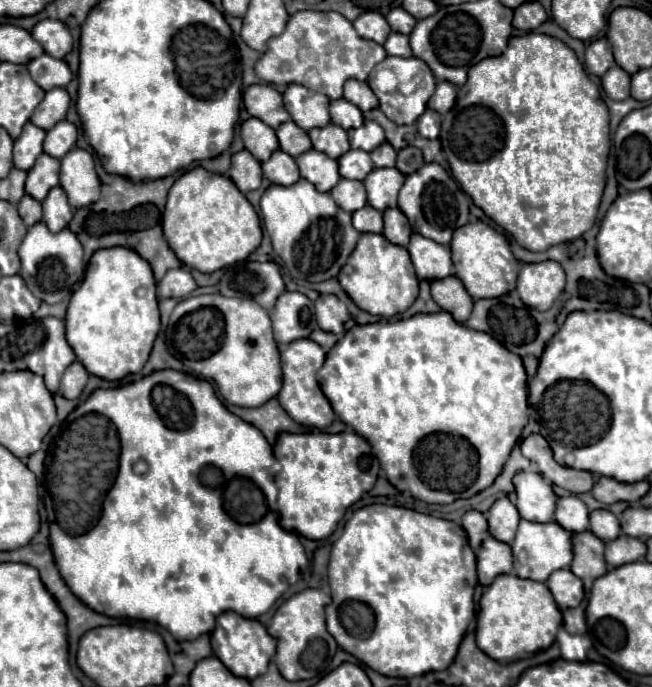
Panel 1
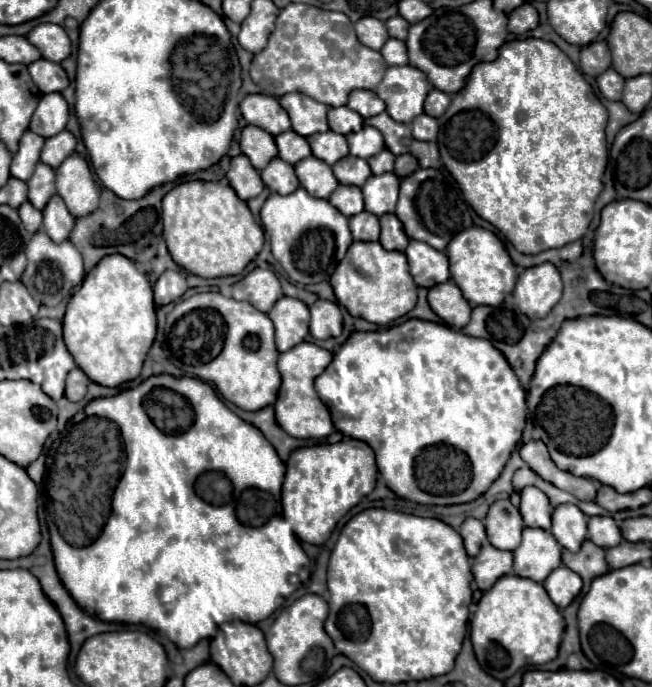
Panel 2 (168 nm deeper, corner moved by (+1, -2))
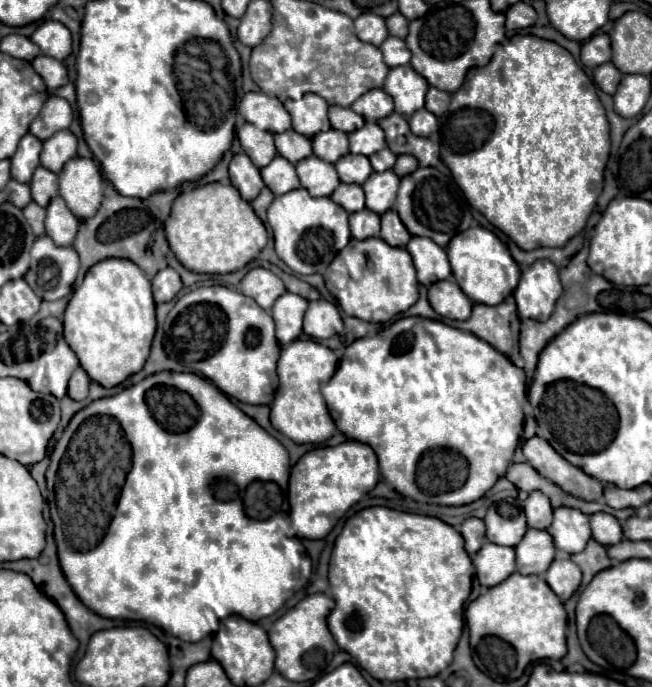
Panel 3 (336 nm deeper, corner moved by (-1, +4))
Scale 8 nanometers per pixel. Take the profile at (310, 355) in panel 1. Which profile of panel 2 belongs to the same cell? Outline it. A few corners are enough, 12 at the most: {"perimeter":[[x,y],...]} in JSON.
{"perimeter":[[301,342],[279,354],[275,418],[289,436],[335,432],[313,380],[331,352]]}

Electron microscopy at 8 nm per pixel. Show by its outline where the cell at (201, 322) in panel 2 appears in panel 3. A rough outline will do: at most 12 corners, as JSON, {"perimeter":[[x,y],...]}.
{"perimeter":[[225,286],[165,320],[177,362],[227,396],[271,404],[275,322]]}

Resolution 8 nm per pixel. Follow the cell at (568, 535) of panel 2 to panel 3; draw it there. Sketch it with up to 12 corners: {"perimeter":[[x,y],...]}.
{"perimeter":[[555,508],[555,546],[581,552],[591,538],[589,516],[575,508]]}

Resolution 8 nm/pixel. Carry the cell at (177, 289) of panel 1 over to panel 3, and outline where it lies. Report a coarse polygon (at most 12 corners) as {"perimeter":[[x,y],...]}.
{"perimeter":[[163,268],[153,278],[157,304],[173,300],[183,282],[173,268]]}

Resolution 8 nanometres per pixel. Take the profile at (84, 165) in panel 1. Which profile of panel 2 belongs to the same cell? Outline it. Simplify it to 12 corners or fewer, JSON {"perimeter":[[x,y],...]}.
{"perimeter":[[71,154],[57,168],[57,194],[75,218],[99,204],[89,164]]}

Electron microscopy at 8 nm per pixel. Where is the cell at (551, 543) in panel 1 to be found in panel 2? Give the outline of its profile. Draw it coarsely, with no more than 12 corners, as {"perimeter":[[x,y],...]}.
{"perimeter":[[523,528],[513,556],[515,574],[543,582],[561,566],[551,532]]}

